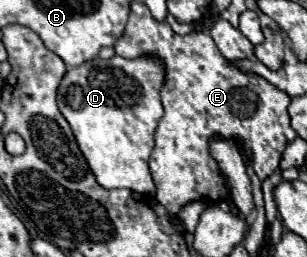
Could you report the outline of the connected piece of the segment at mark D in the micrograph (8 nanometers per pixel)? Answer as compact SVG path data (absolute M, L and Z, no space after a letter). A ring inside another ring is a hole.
M140 55L136 59L92 59L66 71L58 87L58 107L70 123L76 143L86 157L96 181L104 189L132 189L154 193L148 159L154 149L154 129L164 115L160 91L166 69L158 57Z

